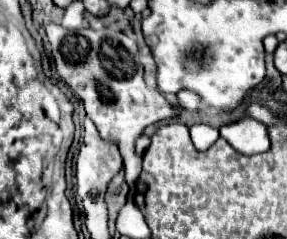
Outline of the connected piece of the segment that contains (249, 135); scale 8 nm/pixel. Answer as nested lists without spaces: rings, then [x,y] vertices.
[[[245,118],[239,122],[227,124],[219,132],[221,132],[221,138],[225,138],[237,152],[245,156],[267,152],[271,146],[267,124],[257,122],[255,118]]]

